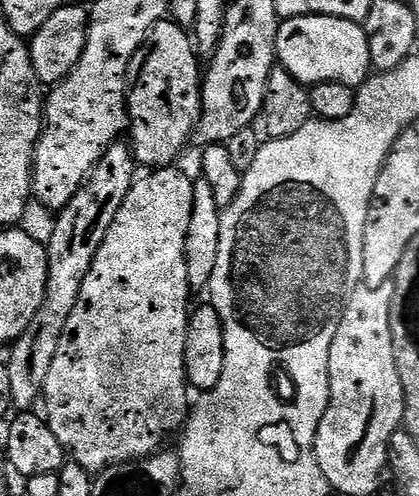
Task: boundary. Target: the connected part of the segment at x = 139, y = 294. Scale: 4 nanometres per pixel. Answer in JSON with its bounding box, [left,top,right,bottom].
[42,166,194,474]

